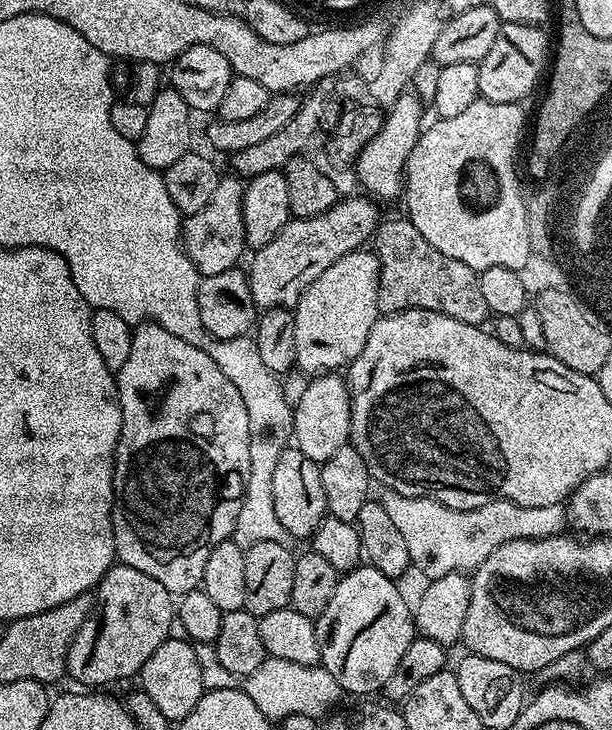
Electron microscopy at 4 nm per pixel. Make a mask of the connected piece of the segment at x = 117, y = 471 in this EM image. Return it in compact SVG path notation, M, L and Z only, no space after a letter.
M145 322L133 327L130 354L127 355L122 370L115 373L115 377L122 410L122 430L118 438L112 475L112 529L116 555L119 563L134 566L134 570L142 570L142 574L154 578L154 582L162 582L162 586L166 586L170 593L193 592L200 587L202 570L206 570L210 550L231 537L242 507L243 496L246 494L247 478L250 476L251 432L245 403L242 402L234 382L230 382L230 379L222 374L218 363L210 358L210 354L203 352L198 346L190 346L190 342L182 342L182 338L170 334L170 330L155 322Z

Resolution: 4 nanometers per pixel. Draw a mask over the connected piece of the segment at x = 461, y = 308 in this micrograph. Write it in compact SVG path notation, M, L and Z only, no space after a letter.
M381 219L376 225L374 251L380 259L378 306L381 313L395 314L421 308L441 312L450 318L458 318L458 322L477 326L483 325L484 319L489 319L490 313L476 269L466 266L466 262L458 262L458 258L450 258L434 250L434 246L430 246L430 242L418 234L411 220Z

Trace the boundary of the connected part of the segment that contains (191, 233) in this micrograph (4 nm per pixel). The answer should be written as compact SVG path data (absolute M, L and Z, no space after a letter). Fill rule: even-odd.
M235 174L221 175L218 190L214 190L214 198L210 198L210 202L202 206L202 210L198 210L183 221L184 252L190 258L190 262L194 262L201 277L222 274L222 270L230 270L241 263L240 255L246 252L242 226L244 186L245 181Z

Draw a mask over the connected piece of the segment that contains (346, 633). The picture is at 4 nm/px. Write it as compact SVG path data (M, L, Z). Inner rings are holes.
M361 566L353 572L345 572L336 583L334 595L330 597L326 610L322 610L322 614L314 622L320 643L320 664L330 670L330 674L334 674L345 693L353 692L356 696L364 696L367 692L379 693L398 669L402 654L418 636L413 609L409 601L408 604L404 601L404 596L396 589L396 584L393 577L382 574L371 566Z

